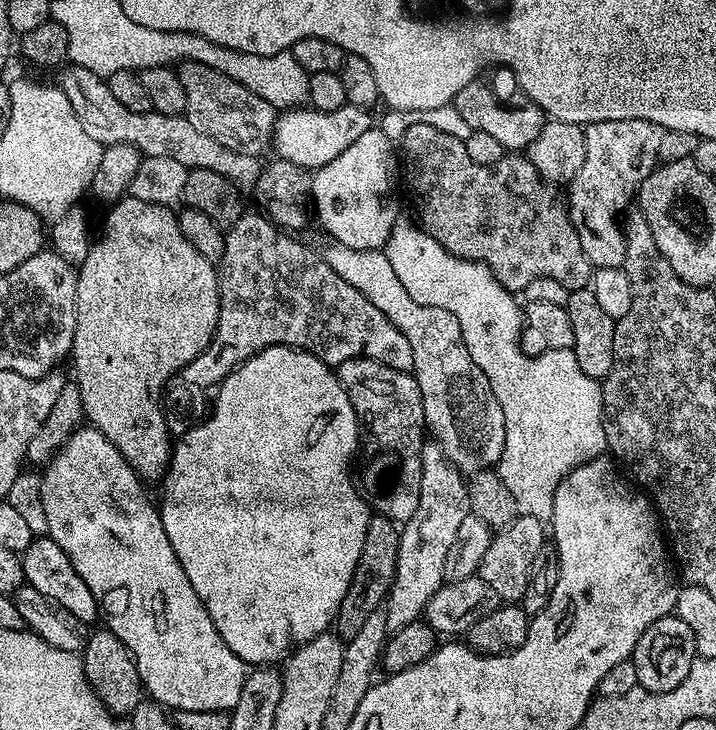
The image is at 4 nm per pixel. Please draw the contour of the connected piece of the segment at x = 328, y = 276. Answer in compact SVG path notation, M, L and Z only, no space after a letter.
M245 211L238 218L238 222L227 225L225 232L228 233L222 236L216 273L220 287L220 320L206 350L202 350L198 358L190 361L167 382L166 412L173 421L176 419L192 422L203 417L210 400L209 393L207 396L204 391L207 388L219 388L220 383L237 366L245 364L264 348L298 348L329 366L339 366L350 358L382 362L399 372L411 372L414 366L414 353L410 350L410 342L406 342L406 337L390 322L390 318L386 318L386 314L382 314L382 310L378 310L378 306L374 306L374 302L370 302L370 298L358 294L358 290L354 290L350 282L342 282L342 278L338 278L338 274L330 270L323 255L316 253L315 256L302 241L292 237L295 235L281 230L267 215L256 212Z

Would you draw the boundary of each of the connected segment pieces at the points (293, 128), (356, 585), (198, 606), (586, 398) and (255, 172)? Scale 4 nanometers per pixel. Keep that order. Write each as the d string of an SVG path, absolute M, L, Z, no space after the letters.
M345 110L331 113L332 128L323 128L316 124L317 117L292 116L296 114L280 114L276 118L276 128L272 131L272 144L276 148L275 155L281 160L294 162L305 170L320 169L328 162L334 161L348 146L358 141L364 131L374 128L373 113L368 110Z
M381 516L369 519L362 552L358 558L358 565L355 566L354 578L351 579L334 621L334 631L341 640L345 642L352 640L354 635L362 630L362 625L368 619L369 614L376 612L387 599L397 566L397 546L399 544L399 527L393 521Z
M81 426L48 461L43 472L40 508L48 527L46 535L66 550L74 570L78 570L82 582L90 586L99 615L108 623L105 624L107 631L115 634L130 650L143 691L173 713L228 712L232 709L238 702L238 694L242 694L246 665L226 642L222 642L222 634L218 634L206 606L198 594L194 594L194 586L190 586L190 578L186 578L186 570L182 570L182 562L178 562L178 554L174 554L166 530L162 530L159 507L148 501L145 485L126 458L122 458L96 428Z
M401 219L393 226L388 243L384 245L382 250L386 254L386 258L390 258L390 266L394 266L394 274L398 274L398 282L402 282L406 294L410 294L410 298L414 298L414 302L418 302L422 306L438 306L438 310L450 310L450 314L454 314L454 318L458 318L458 326L462 326L462 338L466 342L466 350L470 350L470 358L478 366L478 370L482 370L482 374L487 378L492 391L492 399L498 402L498 406L502 408L502 418L506 420L506 446L498 465L502 482L506 486L506 490L510 490L510 498L514 498L516 511L519 515L533 516L545 522L551 521L552 511L554 510L554 494L558 490L562 478L566 478L566 474L570 474L578 466L582 466L591 460L601 459L605 455L608 443L604 433L604 393L601 385L586 374L582 374L582 370L570 348L550 350L537 356L528 355L520 346L520 327L524 324L524 318L521 305L519 303L516 305L517 297L509 292L507 288L504 288L502 282L498 282L498 278L494 278L494 274L486 265L479 264L477 260L463 260L450 255L440 243L430 238L430 234L424 231L419 223L409 220Z
M64 66L59 69L58 86L70 98L70 106L74 106L74 114L78 122L82 122L82 130L94 138L94 142L105 146L110 144L129 144L139 150L145 157L174 158L174 162L182 162L189 170L205 168L214 170L214 174L222 174L235 180L241 189L251 189L262 171L261 161L250 154L242 154L230 150L222 142L194 130L190 126L187 115L167 116L157 112L134 114L134 110L126 110L122 102L110 94L110 86L105 77L94 74L85 68Z

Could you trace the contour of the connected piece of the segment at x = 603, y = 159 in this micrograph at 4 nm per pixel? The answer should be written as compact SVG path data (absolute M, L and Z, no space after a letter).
M607 120L583 125L583 130L586 162L567 185L568 213L572 215L578 242L582 242L582 254L586 254L593 269L623 268L626 242L622 213L631 200L633 203L644 179L658 166L658 146L665 129L649 120Z

